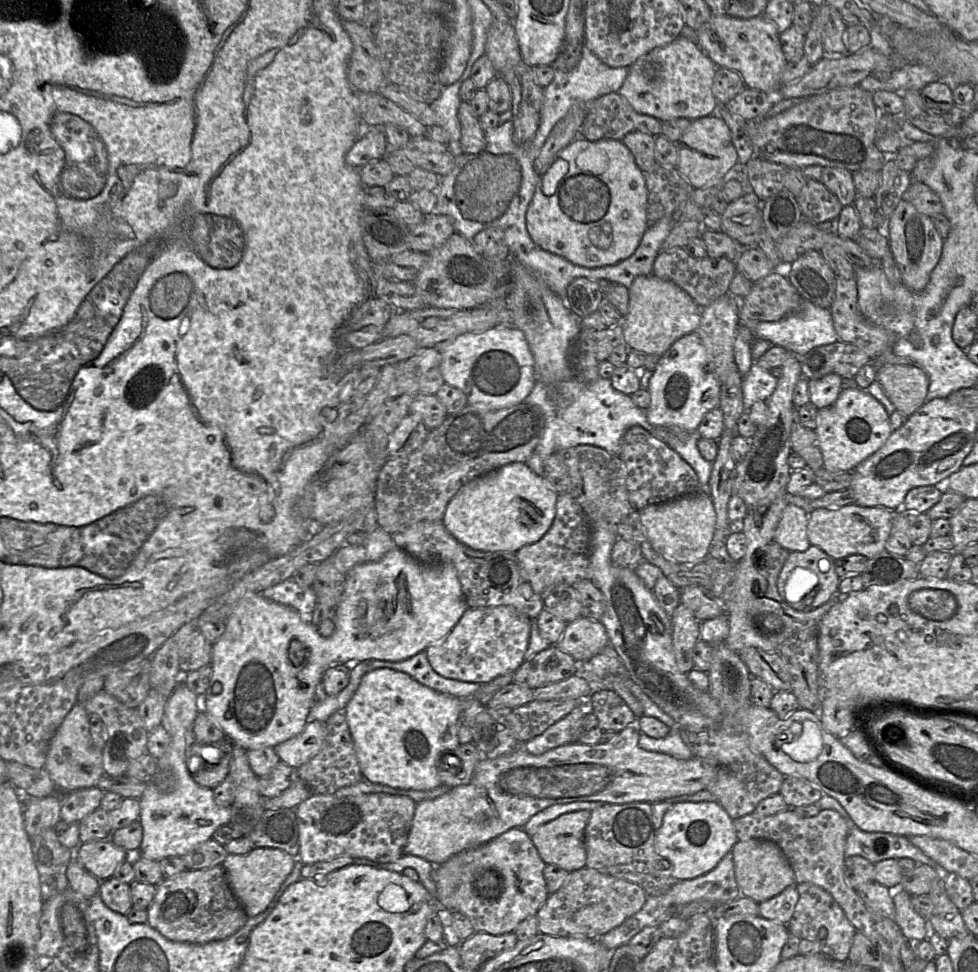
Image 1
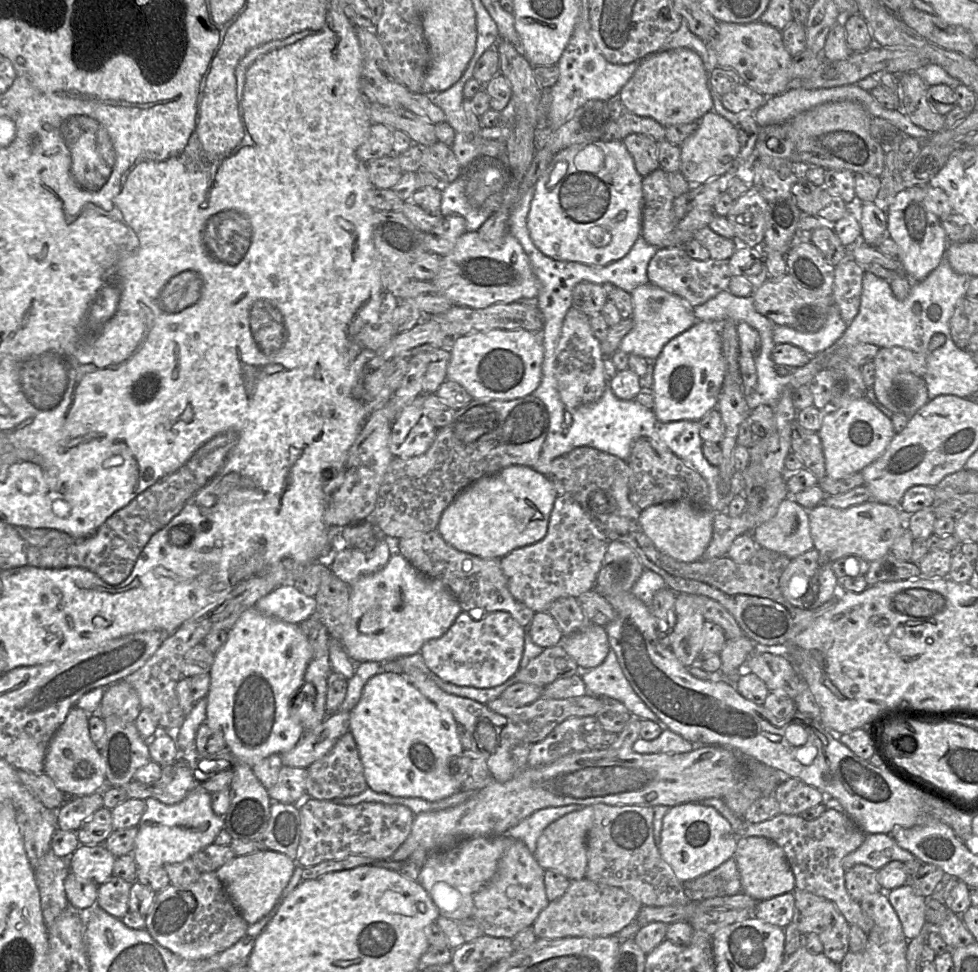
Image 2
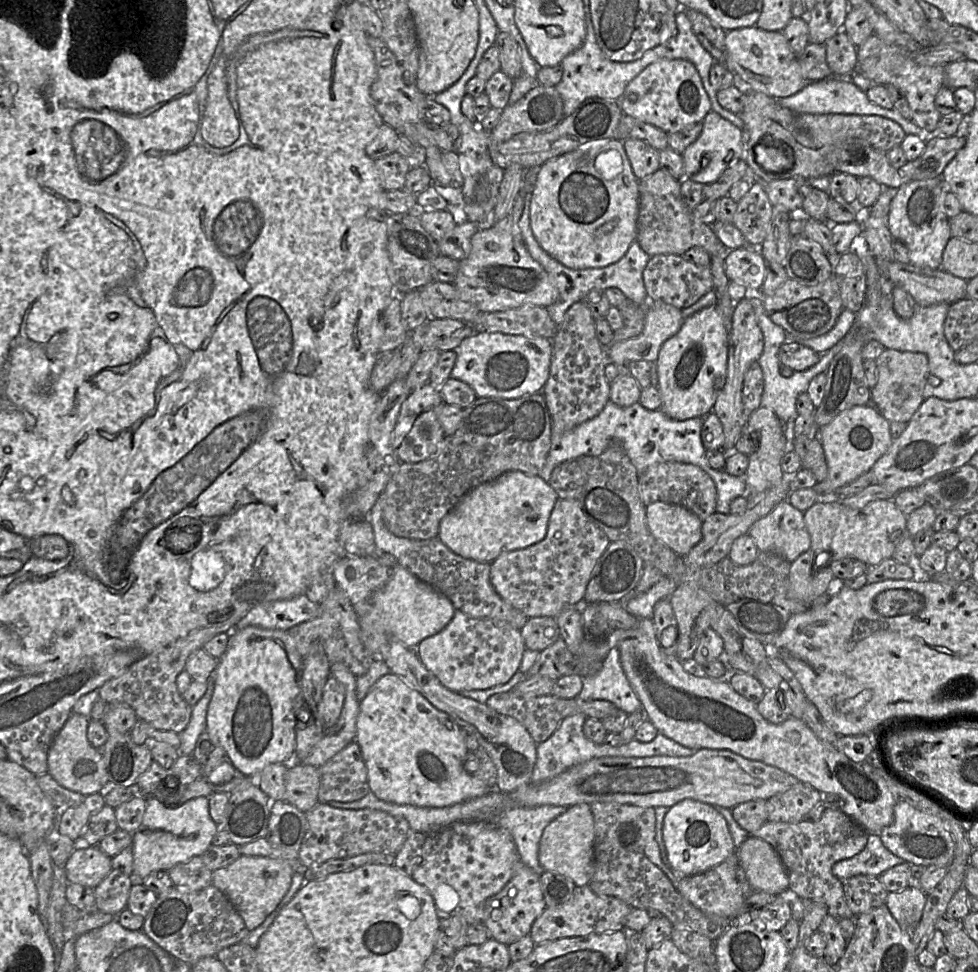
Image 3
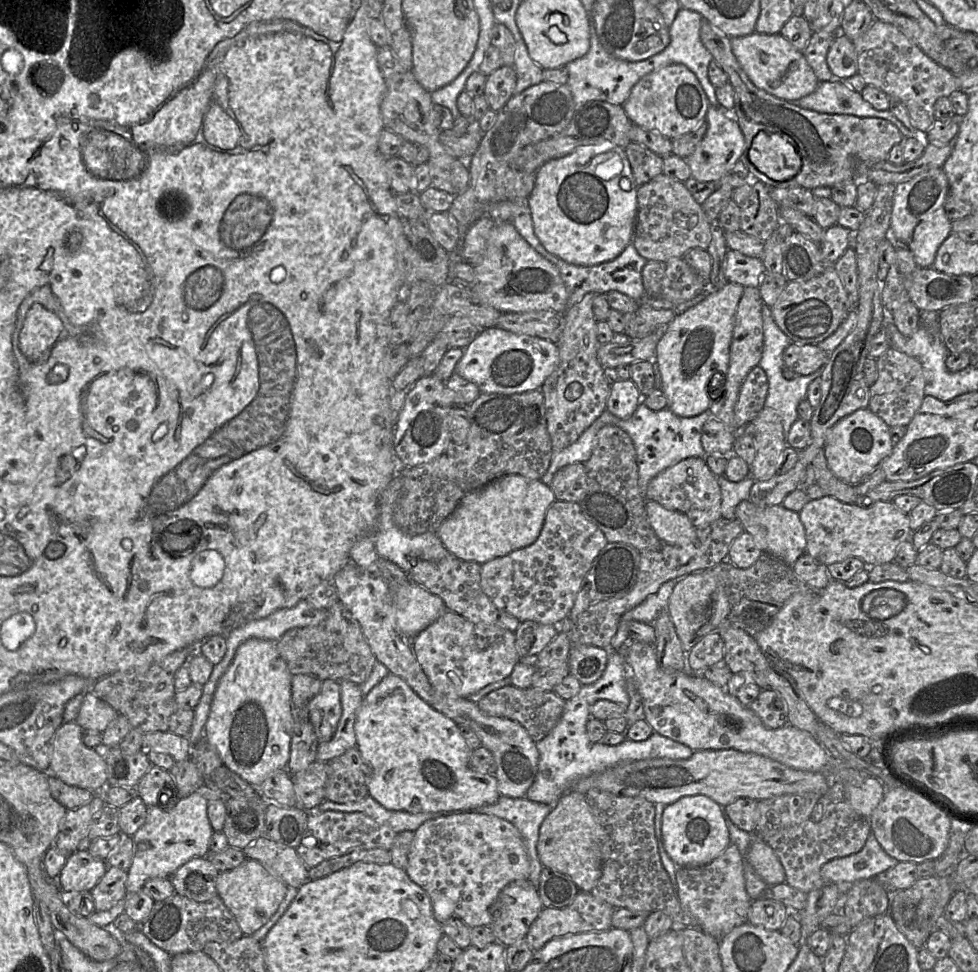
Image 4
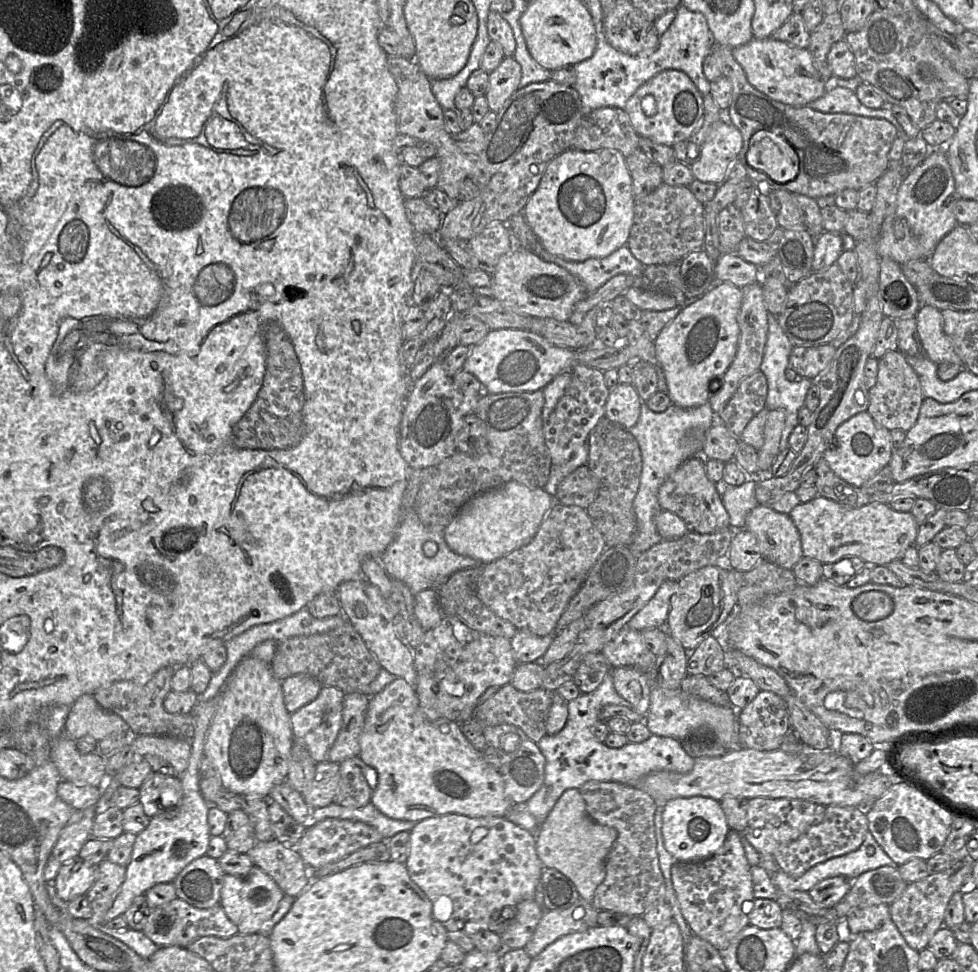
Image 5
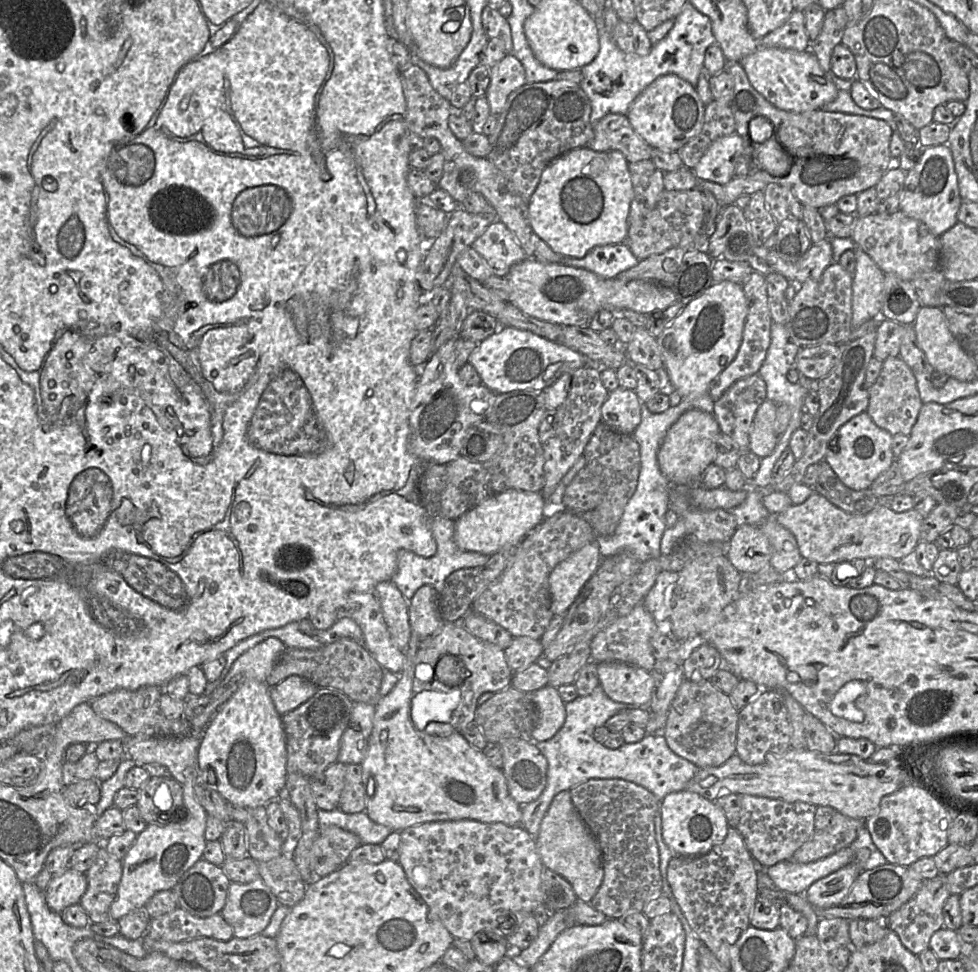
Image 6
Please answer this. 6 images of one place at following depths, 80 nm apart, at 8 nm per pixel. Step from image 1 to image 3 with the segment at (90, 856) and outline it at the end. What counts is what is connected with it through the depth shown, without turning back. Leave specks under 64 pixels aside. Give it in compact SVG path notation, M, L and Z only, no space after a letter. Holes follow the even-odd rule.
M80 843L64 864L69 883L95 888L112 870L111 858L98 846Z

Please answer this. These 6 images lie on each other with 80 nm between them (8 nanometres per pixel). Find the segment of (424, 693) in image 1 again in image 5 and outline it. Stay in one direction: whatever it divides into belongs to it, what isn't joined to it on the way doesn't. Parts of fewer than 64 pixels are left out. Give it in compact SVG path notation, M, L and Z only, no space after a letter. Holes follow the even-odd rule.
M395 677L381 692L371 695L360 737L360 758L375 770L375 787L370 802L384 815L397 820L421 821L446 814L472 818L504 817L512 802L505 793L505 782L461 731L461 725L446 718L430 720L424 714L415 688L404 678Z

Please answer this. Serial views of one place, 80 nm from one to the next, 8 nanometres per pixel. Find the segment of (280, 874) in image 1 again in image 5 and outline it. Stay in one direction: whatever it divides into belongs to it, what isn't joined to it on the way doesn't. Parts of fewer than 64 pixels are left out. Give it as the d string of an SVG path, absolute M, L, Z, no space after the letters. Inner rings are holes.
M253 865L246 877L225 874L220 904L228 918L238 927L238 934L248 935L259 932L263 924L277 911L284 893L277 883L261 868Z

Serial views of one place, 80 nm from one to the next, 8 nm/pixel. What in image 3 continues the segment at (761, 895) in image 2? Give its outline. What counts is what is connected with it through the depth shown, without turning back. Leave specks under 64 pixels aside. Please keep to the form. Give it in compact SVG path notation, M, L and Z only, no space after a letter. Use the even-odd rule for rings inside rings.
M749 836L736 848L739 867L747 877L754 891L762 891L768 894L780 894L788 889L789 877L787 870L774 847L768 842L756 836Z

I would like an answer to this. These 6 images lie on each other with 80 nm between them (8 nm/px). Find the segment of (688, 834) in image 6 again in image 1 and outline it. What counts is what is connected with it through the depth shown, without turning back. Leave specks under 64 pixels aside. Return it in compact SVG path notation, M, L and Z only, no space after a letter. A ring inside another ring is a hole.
M677 802L664 814L662 825L656 830L654 849L671 863L672 877L686 880L714 869L737 841L733 820L719 803Z

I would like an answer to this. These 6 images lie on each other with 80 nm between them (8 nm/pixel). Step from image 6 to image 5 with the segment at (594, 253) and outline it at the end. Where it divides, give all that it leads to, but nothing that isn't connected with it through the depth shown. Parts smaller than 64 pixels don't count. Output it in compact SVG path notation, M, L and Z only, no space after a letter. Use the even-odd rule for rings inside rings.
M541 243L533 252L543 260L555 263L569 271L580 281L587 293L594 292L618 274L639 276L645 267L633 256L627 245L620 247L607 257L590 258L580 262L552 255Z

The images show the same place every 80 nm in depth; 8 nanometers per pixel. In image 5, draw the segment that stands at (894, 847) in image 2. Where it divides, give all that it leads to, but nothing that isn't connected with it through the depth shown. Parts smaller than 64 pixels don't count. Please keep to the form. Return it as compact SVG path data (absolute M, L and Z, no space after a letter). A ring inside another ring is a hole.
M867 831L863 843L853 852L816 864L798 878L789 876L781 869L771 874L770 878L781 892L793 890L808 892L824 879L843 876L848 880L854 880L862 873L882 866L897 867Z

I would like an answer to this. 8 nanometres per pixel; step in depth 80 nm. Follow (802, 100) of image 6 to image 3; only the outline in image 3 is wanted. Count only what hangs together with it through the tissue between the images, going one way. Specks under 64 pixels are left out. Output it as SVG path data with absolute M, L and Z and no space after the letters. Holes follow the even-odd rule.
M757 26L726 31L725 66L748 89L764 93L776 99L791 96L800 91L808 81L804 78L796 55L782 31L767 31Z

